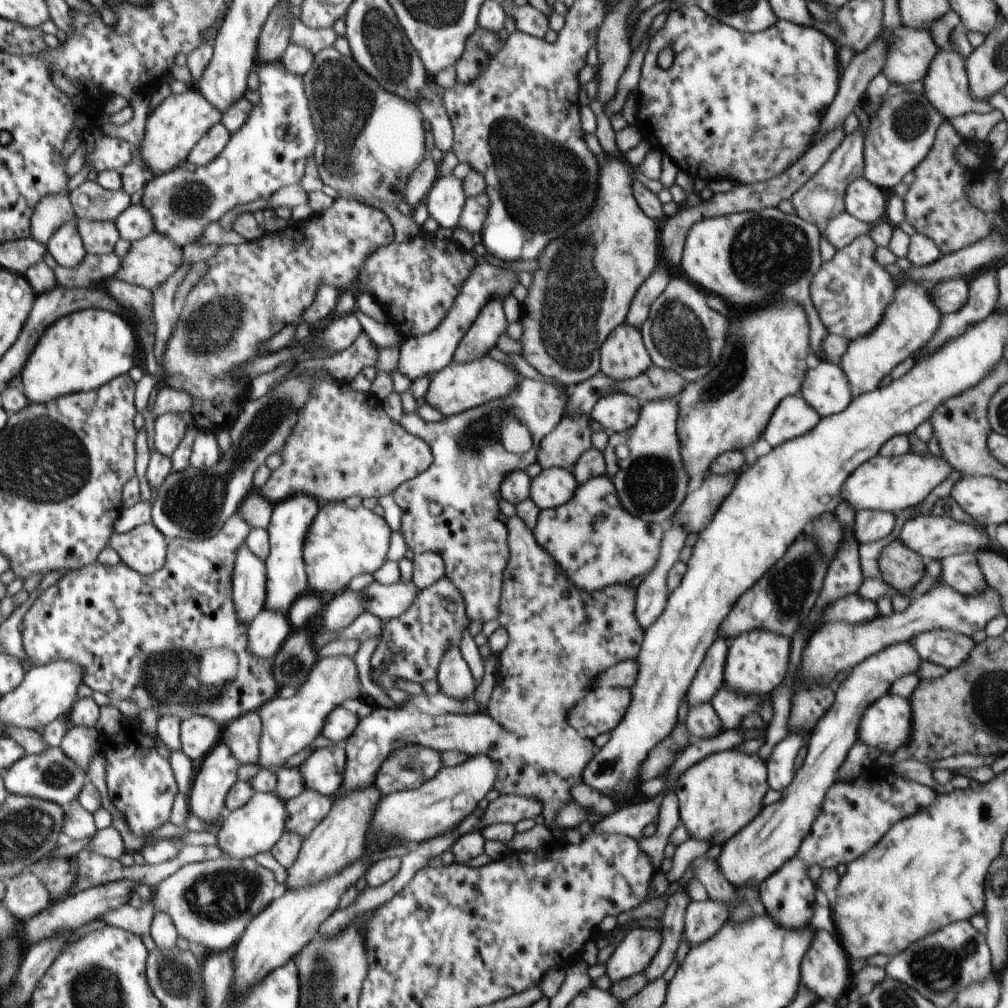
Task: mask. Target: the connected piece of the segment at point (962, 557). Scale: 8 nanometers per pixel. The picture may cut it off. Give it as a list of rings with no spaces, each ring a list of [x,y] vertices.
[[[973,552],[947,556],[941,564],[940,580],[963,595],[981,595],[989,584]]]

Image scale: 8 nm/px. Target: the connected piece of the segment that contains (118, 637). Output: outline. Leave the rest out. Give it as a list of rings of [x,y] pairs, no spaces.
[[[236,512],[224,523],[218,534],[212,538],[197,541],[183,538],[169,539],[164,566],[151,575],[141,575],[122,562],[110,566],[103,565],[97,560],[78,570],[72,569],[42,592],[23,617],[21,633],[24,650],[30,660],[25,665],[30,668],[58,661],[77,664],[82,669],[83,683],[87,684],[93,691],[97,690],[106,694],[114,702],[133,701],[138,704],[141,710],[153,707],[162,718],[166,718],[166,715],[178,715],[178,718],[183,720],[193,714],[206,715],[208,718],[214,719],[218,726],[225,728],[227,723],[240,718],[243,714],[252,711],[258,712],[265,702],[278,696],[281,686],[273,675],[273,661],[258,658],[248,650],[248,623],[239,623],[236,611],[233,610],[233,568],[238,549],[244,544],[251,529],[245,519]]]

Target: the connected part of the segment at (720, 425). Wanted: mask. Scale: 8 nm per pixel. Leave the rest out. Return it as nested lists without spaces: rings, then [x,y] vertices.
[[[790,299],[778,300],[764,310],[752,312],[730,322],[721,357],[706,377],[691,382],[679,394],[677,435],[686,474],[706,474],[710,464],[728,450],[744,450],[763,436],[776,407],[784,398],[800,394],[808,368],[813,364],[810,347],[810,326],[806,312]]]

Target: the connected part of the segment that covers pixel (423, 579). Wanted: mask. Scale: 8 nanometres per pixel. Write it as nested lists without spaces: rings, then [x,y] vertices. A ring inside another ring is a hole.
[[[426,551],[413,557],[413,577],[411,582],[418,590],[427,589],[445,576],[445,562],[434,551]]]

